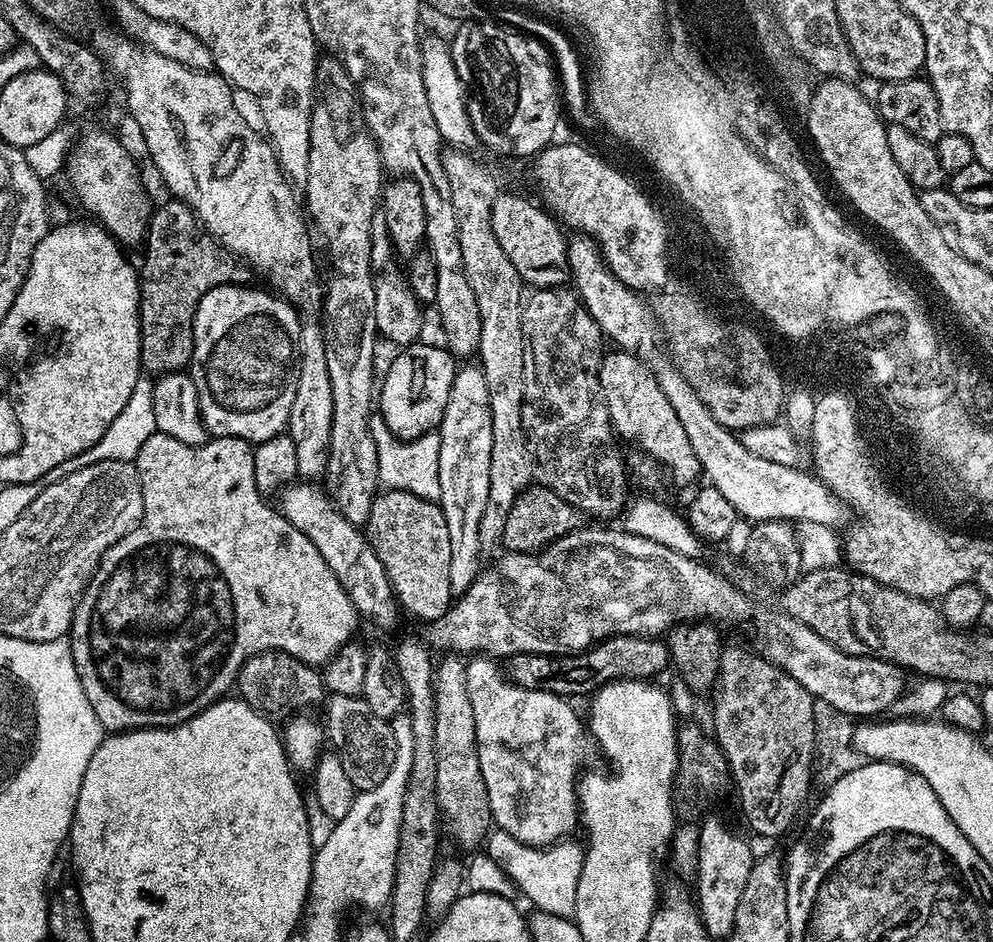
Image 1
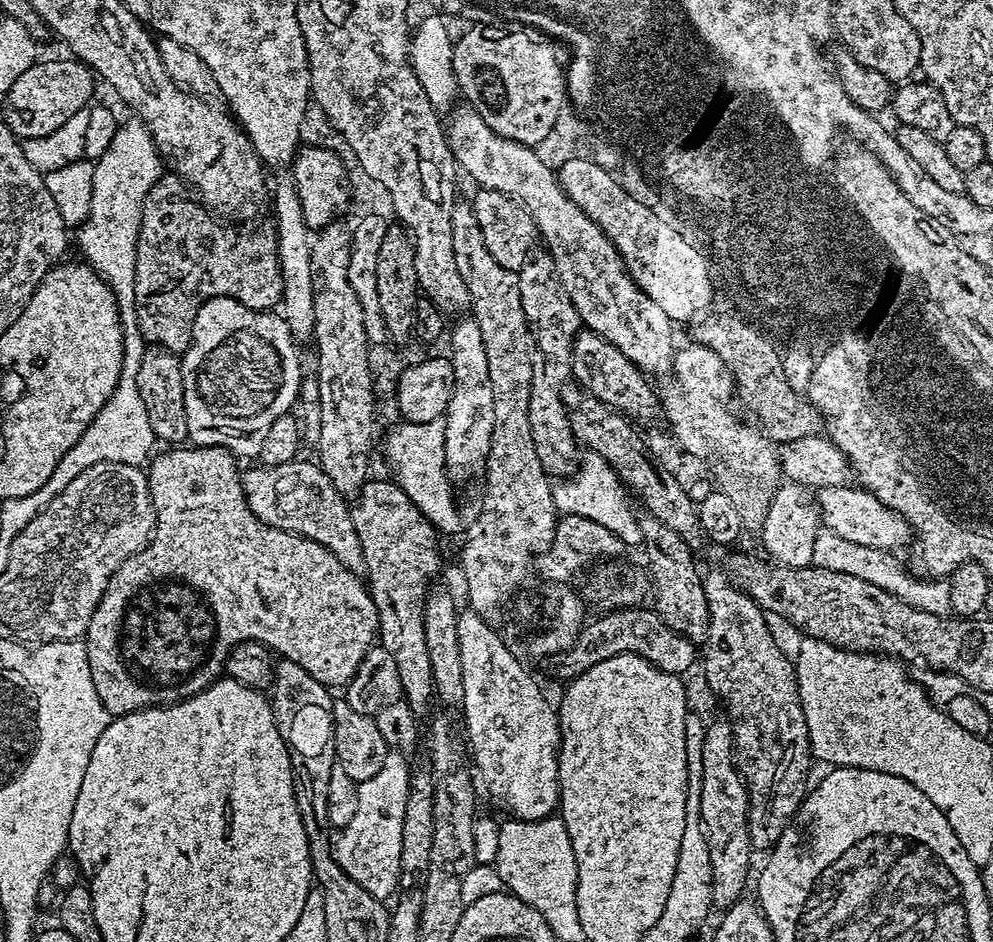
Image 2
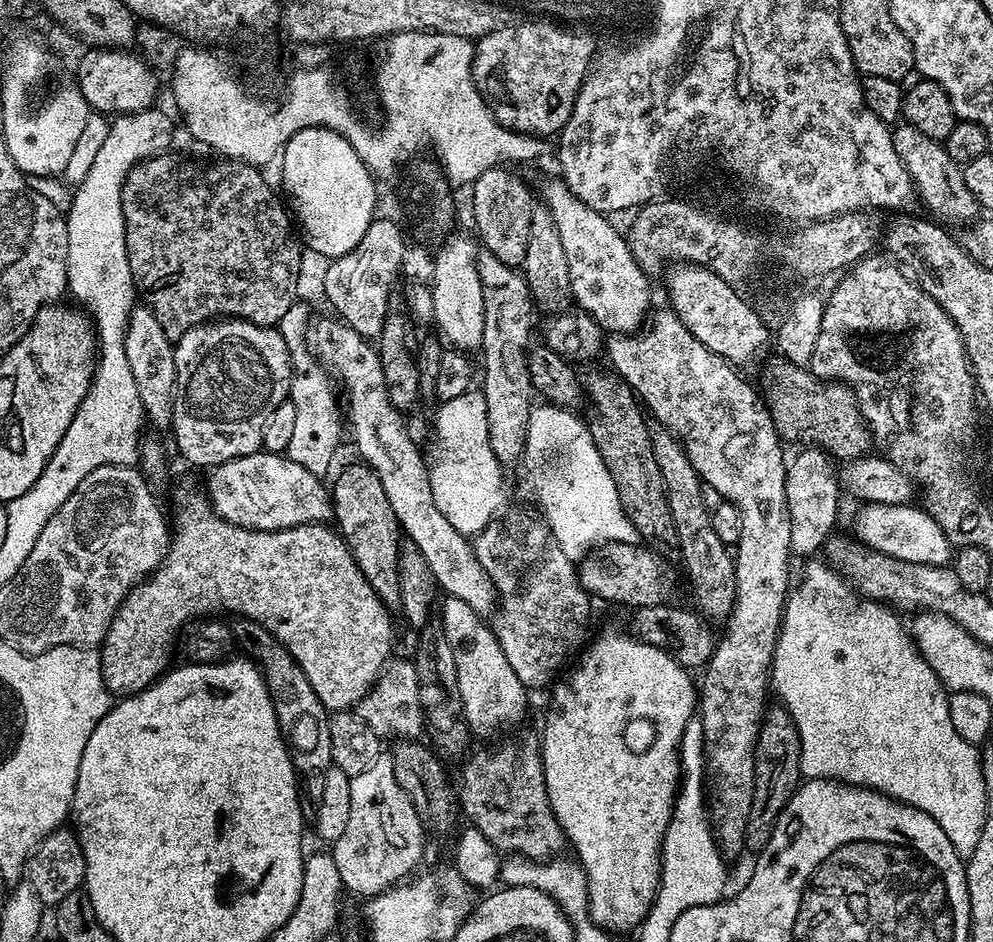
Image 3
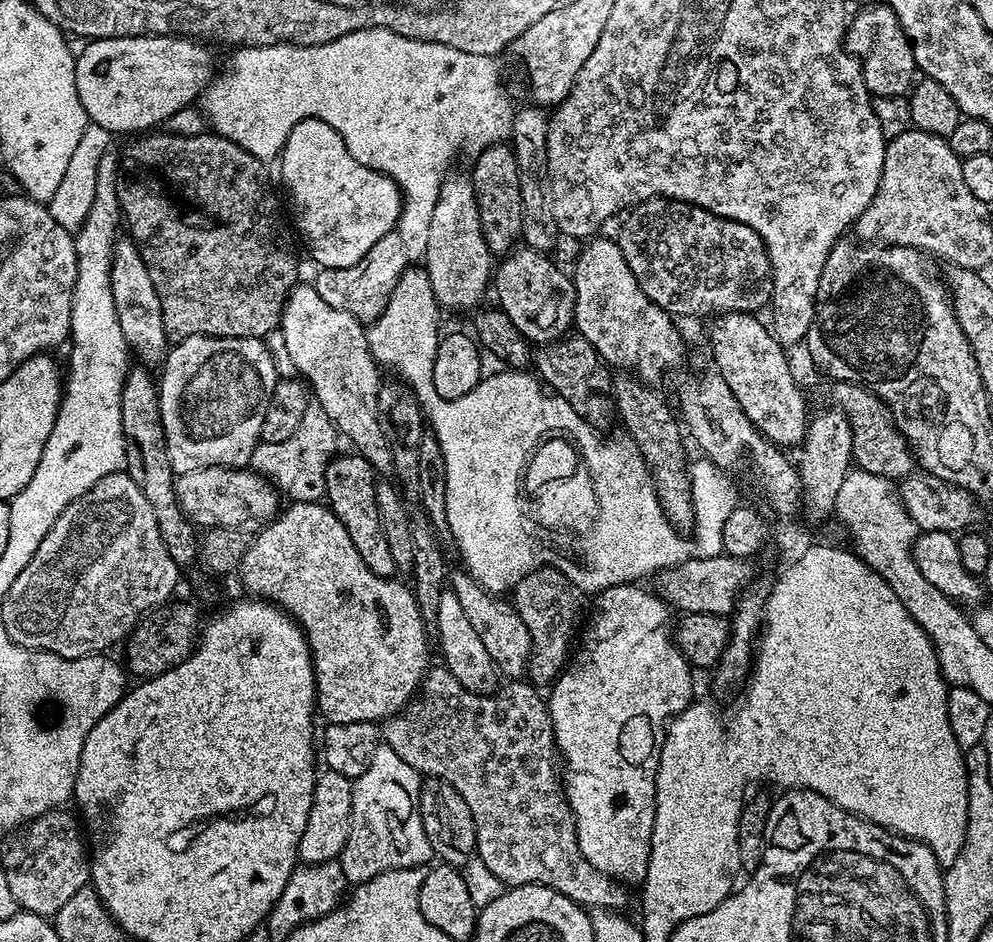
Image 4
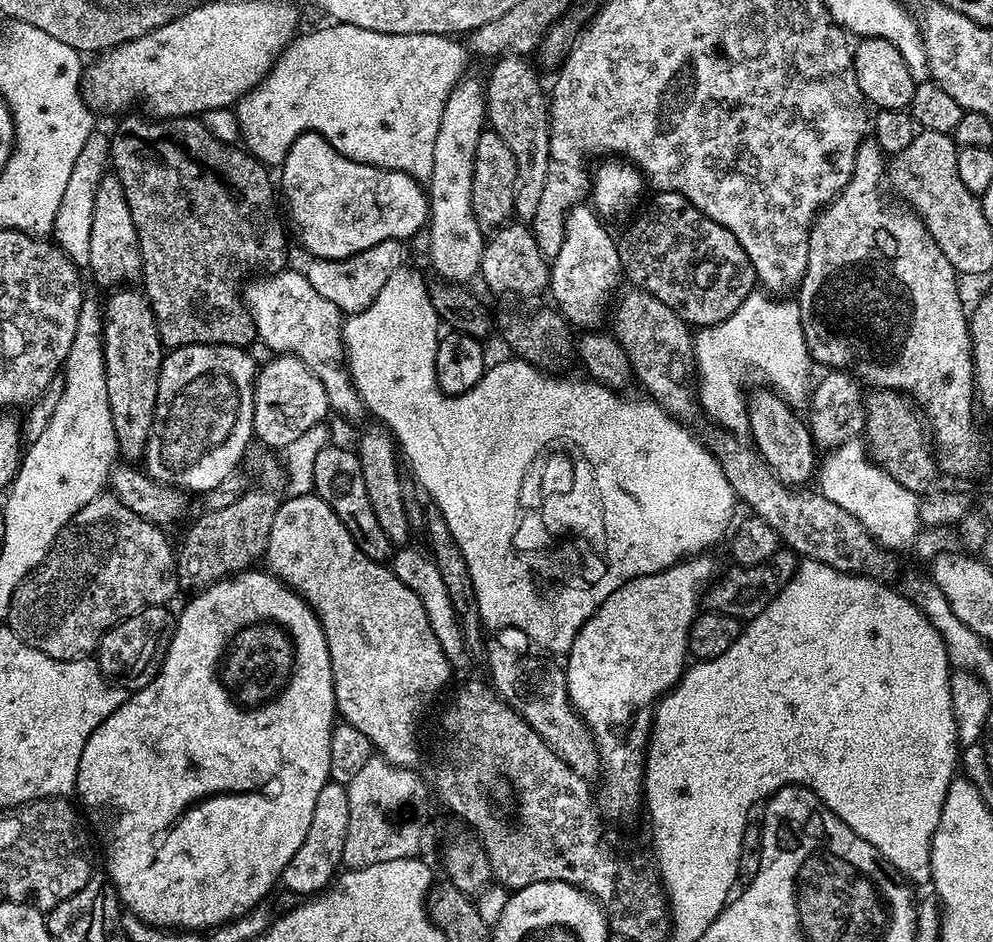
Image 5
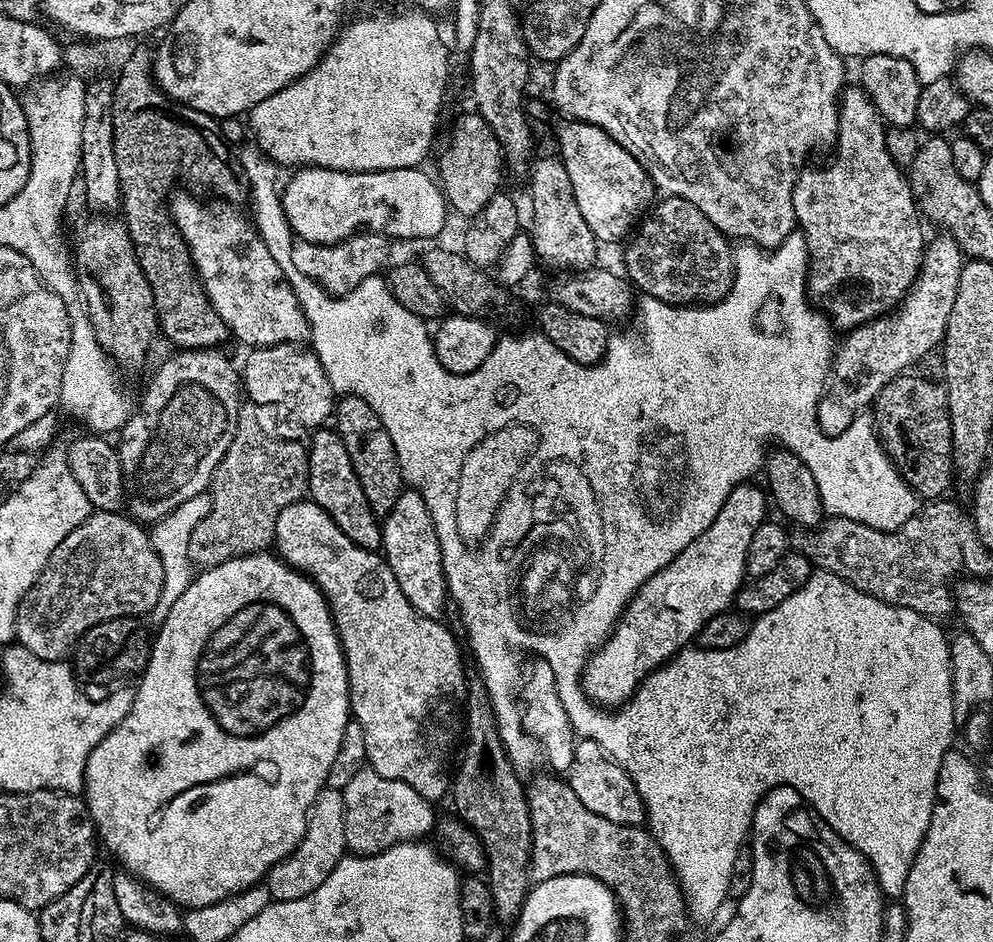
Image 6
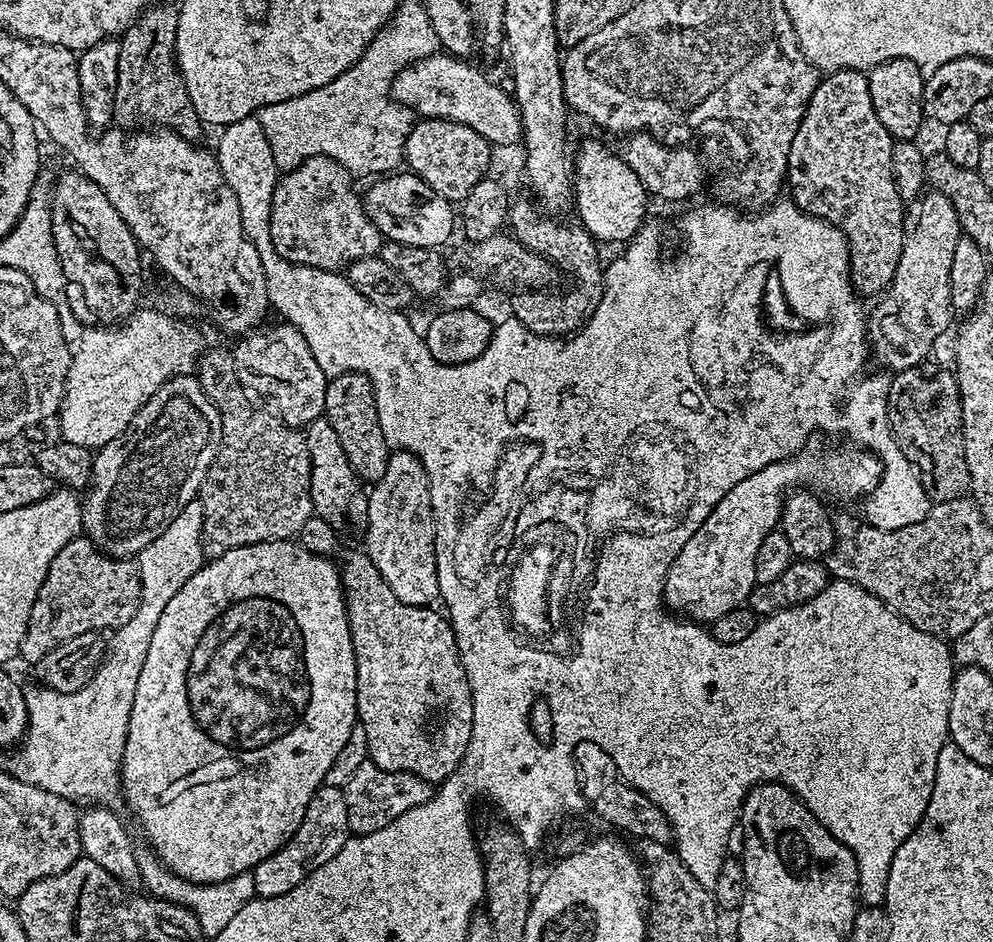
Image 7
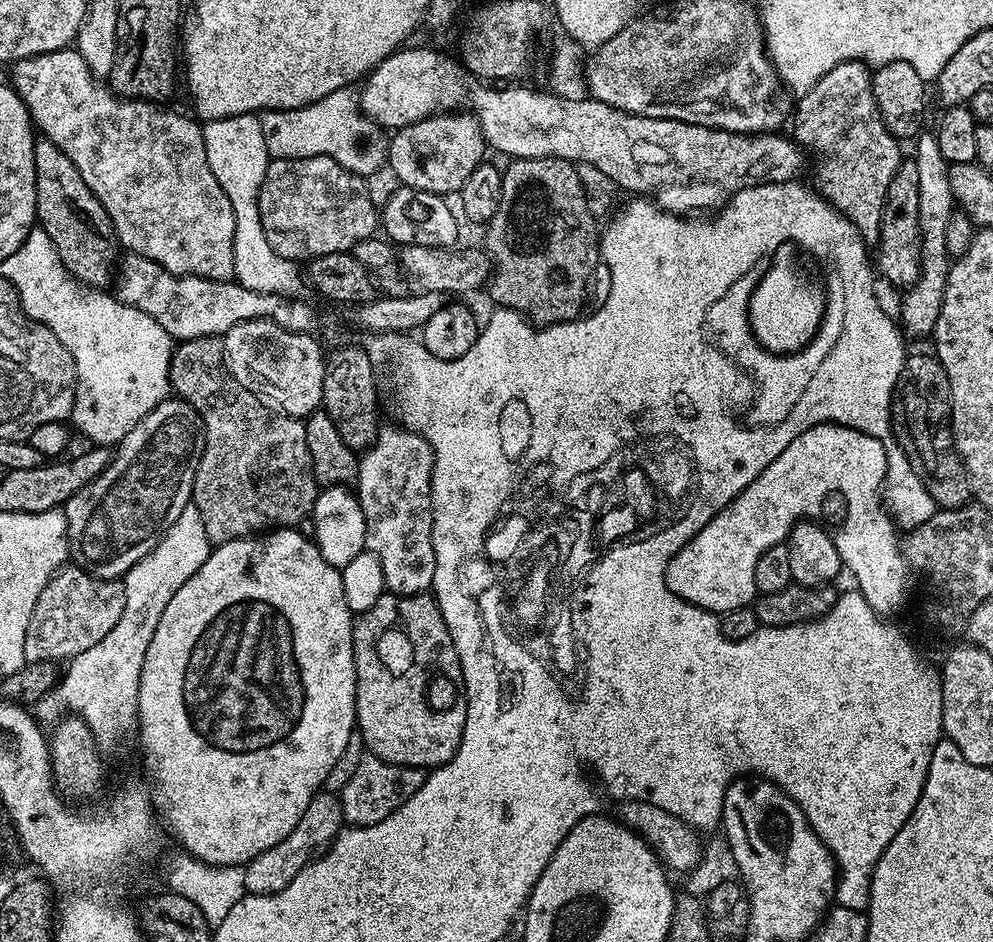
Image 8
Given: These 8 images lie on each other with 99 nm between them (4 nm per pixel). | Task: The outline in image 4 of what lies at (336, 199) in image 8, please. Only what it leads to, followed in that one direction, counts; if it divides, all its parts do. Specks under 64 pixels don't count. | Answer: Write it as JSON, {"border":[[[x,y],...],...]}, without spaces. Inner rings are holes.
{"border":[[[394,230],[378,238],[378,242],[374,242],[370,250],[366,250],[364,257],[354,262],[354,266],[320,268],[316,280],[314,279],[314,287],[318,290],[318,294],[322,294],[322,298],[329,306],[334,306],[334,310],[346,310],[346,314],[368,326],[375,317],[386,310],[386,302],[390,302],[390,294],[394,294],[394,286],[398,286],[402,274],[409,266],[410,261],[406,258],[402,247],[402,235]],[[352,300],[356,304],[352,304]],[[367,300],[376,300],[376,304],[367,308],[364,305]]]}

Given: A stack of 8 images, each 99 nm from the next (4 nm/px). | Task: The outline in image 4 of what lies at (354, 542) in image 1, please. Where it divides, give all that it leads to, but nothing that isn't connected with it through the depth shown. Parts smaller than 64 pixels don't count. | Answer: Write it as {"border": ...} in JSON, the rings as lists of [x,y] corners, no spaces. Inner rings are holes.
{"border":[[[247,467],[203,468],[182,472],[175,477],[175,485],[176,502],[180,504],[184,515],[192,524],[204,530],[240,530],[244,528],[243,524],[251,520],[271,521],[281,511],[282,496],[276,485]]]}

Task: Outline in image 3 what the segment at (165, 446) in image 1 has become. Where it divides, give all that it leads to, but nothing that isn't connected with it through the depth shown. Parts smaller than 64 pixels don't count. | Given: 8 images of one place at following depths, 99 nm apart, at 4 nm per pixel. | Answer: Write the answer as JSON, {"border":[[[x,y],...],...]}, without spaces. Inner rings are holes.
{"border":[[[196,492],[181,494],[176,526],[174,522],[164,561],[120,603],[103,638],[99,649],[100,665],[109,692],[120,698],[135,696],[155,684],[173,663],[172,647],[176,644],[176,635],[180,631],[183,633],[197,618],[220,614],[225,608],[228,612],[236,612],[232,614],[237,617],[263,624],[275,640],[284,645],[329,713],[355,709],[389,663],[396,628],[392,625],[393,613],[380,601],[374,586],[366,582],[362,570],[358,570],[358,562],[354,562],[343,536],[327,523],[286,528],[283,532],[243,528],[216,515],[211,503],[201,493],[200,496]]]}

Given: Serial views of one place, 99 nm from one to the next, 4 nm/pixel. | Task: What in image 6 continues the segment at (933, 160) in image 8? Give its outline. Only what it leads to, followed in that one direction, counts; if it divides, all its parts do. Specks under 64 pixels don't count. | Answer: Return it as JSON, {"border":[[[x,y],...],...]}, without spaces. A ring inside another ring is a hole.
{"border":[[[940,234],[937,240],[929,239],[920,262],[920,275],[898,307],[851,329],[841,344],[839,341],[816,411],[818,426],[827,436],[845,435],[857,423],[856,415],[867,404],[869,407],[893,378],[905,375],[911,364],[918,363],[943,341],[965,261],[964,253],[951,236]]]}

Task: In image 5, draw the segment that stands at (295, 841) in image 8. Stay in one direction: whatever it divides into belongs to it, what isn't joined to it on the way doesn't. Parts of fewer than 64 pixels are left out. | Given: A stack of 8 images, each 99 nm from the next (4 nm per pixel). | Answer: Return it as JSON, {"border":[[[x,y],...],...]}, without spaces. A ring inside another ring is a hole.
{"border":[[[328,783],[318,793],[318,802],[314,805],[314,818],[310,818],[310,830],[306,830],[306,842],[298,846],[298,854],[286,866],[282,877],[283,887],[288,887],[296,898],[312,898],[323,893],[333,883],[334,877],[344,864],[344,847],[346,846],[346,830],[350,826],[350,798],[345,785]]]}

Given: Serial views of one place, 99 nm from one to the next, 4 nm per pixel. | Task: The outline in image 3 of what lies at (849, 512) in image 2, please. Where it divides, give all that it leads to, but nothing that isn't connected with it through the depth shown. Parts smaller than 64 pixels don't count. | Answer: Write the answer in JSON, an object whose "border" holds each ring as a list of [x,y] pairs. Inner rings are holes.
{"border":[[[869,504],[856,516],[856,532],[861,544],[902,562],[943,568],[954,555],[954,545],[946,538],[942,526],[923,507],[909,504]]]}

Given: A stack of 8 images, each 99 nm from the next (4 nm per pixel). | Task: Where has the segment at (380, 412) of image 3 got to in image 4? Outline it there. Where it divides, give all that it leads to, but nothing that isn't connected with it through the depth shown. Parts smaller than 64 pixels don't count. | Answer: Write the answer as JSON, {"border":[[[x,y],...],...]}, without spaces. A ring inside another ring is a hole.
{"border":[[[300,282],[284,303],[279,330],[285,339],[290,361],[306,381],[314,400],[326,410],[339,435],[345,441],[348,439],[356,447],[353,449],[366,457],[377,473],[387,473],[392,467],[392,459],[382,434],[378,410],[382,377],[368,345],[365,325],[346,314],[346,310],[334,310],[311,283]],[[453,571],[449,577],[450,590],[455,594],[469,619],[470,626],[482,641],[487,654],[496,665],[496,671],[501,676],[510,680],[519,679],[527,669],[531,654],[532,644],[529,632],[520,615],[511,603],[496,602],[491,593],[483,587],[467,571]]]}

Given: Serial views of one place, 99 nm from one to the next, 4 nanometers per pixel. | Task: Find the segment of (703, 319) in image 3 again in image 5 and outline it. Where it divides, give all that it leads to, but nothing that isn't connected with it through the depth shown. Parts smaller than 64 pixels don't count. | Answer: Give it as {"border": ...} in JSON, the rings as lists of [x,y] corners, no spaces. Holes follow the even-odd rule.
{"border":[[[760,390],[748,402],[748,432],[760,457],[768,463],[770,470],[789,488],[799,489],[813,483],[818,472],[818,449],[812,441],[812,432],[803,419],[795,416],[793,405],[771,390]]]}

